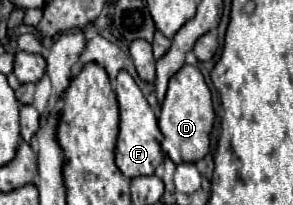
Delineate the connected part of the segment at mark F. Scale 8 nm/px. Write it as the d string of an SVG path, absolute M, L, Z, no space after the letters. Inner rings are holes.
M121 70L117 76L115 84L115 94L119 102L119 112L121 112L121 124L119 124L119 138L117 138L117 150L115 150L115 162L119 170L127 178L135 176L149 176L155 174L155 168L163 162L163 152L161 152L161 130L157 126L157 118L153 108L147 104L145 96L141 94L139 86L135 80Z

